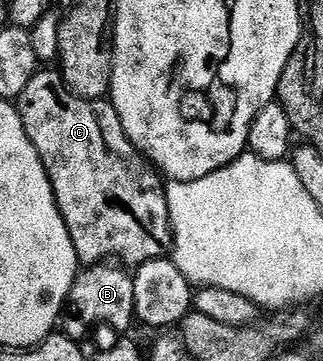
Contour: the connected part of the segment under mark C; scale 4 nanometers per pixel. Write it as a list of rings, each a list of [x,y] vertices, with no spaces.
[[[40,70],[34,78],[30,78],[30,86],[22,90],[18,111],[30,142],[34,142],[34,150],[38,150],[52,179],[56,205],[66,222],[66,230],[74,242],[76,259],[81,265],[100,266],[105,262],[119,262],[124,266],[139,266],[147,260],[165,259],[173,251],[172,218],[165,185],[160,185],[161,173],[128,141],[116,107],[111,102],[107,99],[83,100],[68,90],[59,71]]]

